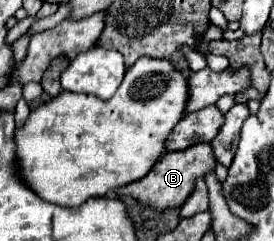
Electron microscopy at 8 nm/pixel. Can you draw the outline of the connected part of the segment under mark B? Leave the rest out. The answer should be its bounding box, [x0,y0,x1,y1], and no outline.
[119,143,217,209]

